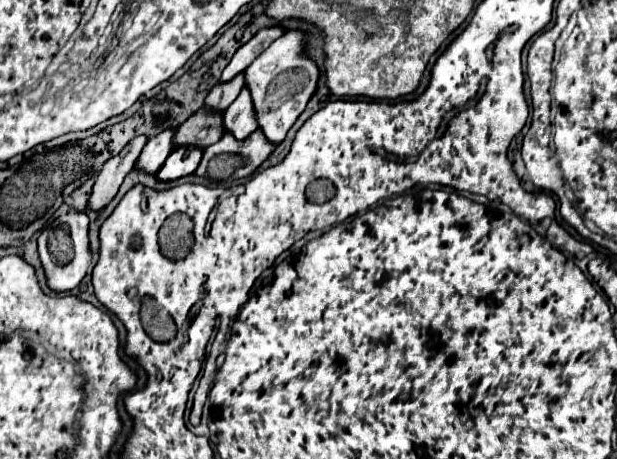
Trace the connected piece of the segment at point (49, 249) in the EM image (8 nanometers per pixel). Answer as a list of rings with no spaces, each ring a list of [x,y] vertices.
[[[70,212],[56,218],[54,224],[42,230],[42,236],[38,238],[38,252],[48,288],[54,292],[74,290],[86,276],[88,266],[92,262],[90,240],[88,240],[88,216],[84,212]]]

